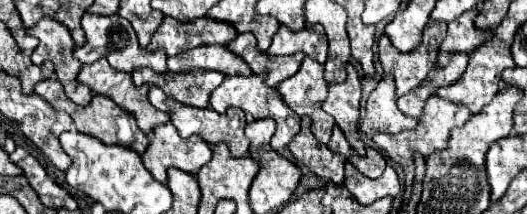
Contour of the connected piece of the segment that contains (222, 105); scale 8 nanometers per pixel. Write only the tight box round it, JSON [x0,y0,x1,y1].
[211,75,301,151]

